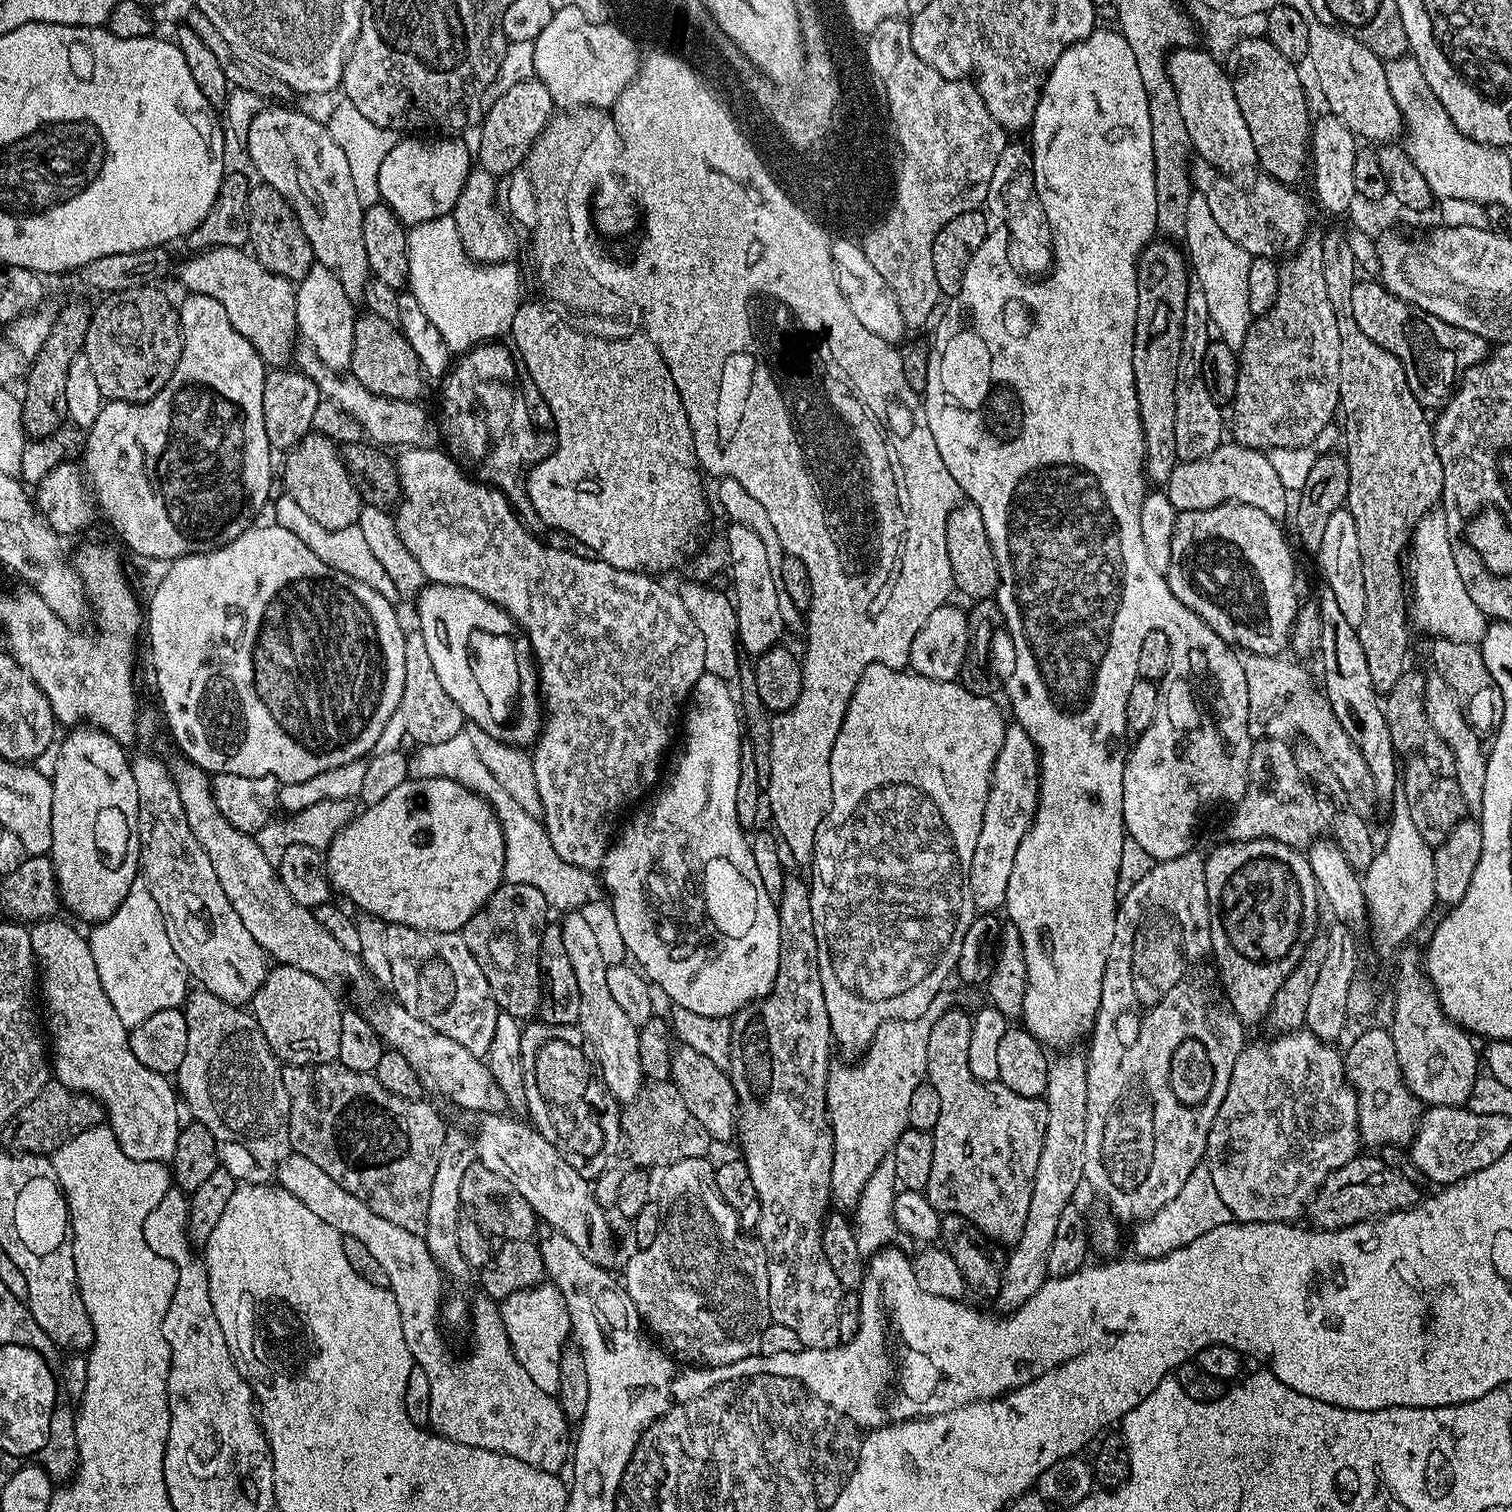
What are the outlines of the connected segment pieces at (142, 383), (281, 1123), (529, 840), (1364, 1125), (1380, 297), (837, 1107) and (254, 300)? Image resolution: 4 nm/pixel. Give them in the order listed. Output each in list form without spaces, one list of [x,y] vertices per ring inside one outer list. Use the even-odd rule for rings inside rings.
[[[145,286],[143,288],[131,288],[130,290],[122,290],[121,292],[109,292],[103,297],[104,300],[99,305],[93,307],[92,317],[90,318],[90,330],[86,330],[86,342],[84,343],[84,355],[90,360],[91,369],[94,370],[95,381],[105,401],[121,400],[127,404],[145,404],[150,398],[154,398],[164,389],[166,382],[174,374],[174,370],[180,361],[182,354],[182,346],[184,345],[184,335],[180,329],[180,314],[177,305],[172,304],[172,300],[160,288],[152,288],[153,286]]]
[[[194,988],[186,997],[183,1014],[187,1018],[186,1053],[182,1066],[174,1074],[179,1097],[187,1111],[188,1108],[192,1111],[191,1119],[214,1134],[222,1167],[230,1170],[237,1182],[267,1185],[271,1181],[268,1179],[277,1175],[280,1164],[292,1152],[292,1107],[281,1063],[270,1050],[266,1036],[249,1011],[228,1004],[204,989]]]
[[[467,731],[459,732],[452,738],[444,742],[419,745],[411,753],[408,759],[408,775],[411,779],[429,780],[430,778],[442,777],[446,780],[456,781],[462,786],[466,786],[469,791],[478,793],[492,807],[492,811],[500,820],[503,826],[504,849],[506,858],[504,859],[504,880],[505,883],[514,885],[534,886],[542,891],[551,909],[556,908],[561,912],[577,911],[590,902],[602,901],[606,898],[606,889],[601,879],[591,870],[582,867],[571,866],[568,862],[562,862],[558,856],[554,844],[545,833],[544,823],[539,817],[534,817],[519,806],[518,802],[493,777],[490,770],[479,760],[479,755],[475,752],[475,745],[471,744]]]
[[[1387,1027],[1366,1029],[1343,1057],[1344,1073],[1356,1091],[1361,1145],[1368,1150],[1380,1150],[1376,1148],[1384,1148],[1387,1144],[1411,1145],[1416,1127],[1420,1125],[1422,1105],[1402,1078],[1402,1066],[1398,1066],[1398,1050],[1391,1031]]]
[[[1372,278],[1357,279],[1350,307],[1354,310],[1358,330],[1362,330],[1370,342],[1378,342],[1378,346],[1390,350],[1390,354],[1402,362],[1406,382],[1410,382],[1414,398],[1418,398],[1426,410],[1439,410],[1448,404],[1464,372],[1481,364],[1490,351],[1489,341],[1478,334],[1470,334],[1470,330],[1462,330],[1450,322],[1442,322],[1442,318],[1434,318],[1434,314],[1415,308]]]
[[[931,1015],[920,1016],[917,1020],[891,1020],[876,1031],[876,1037],[868,1043],[866,1051],[856,1065],[833,1063],[828,1070],[826,1102],[828,1123],[832,1126],[832,1200],[840,1210],[855,1209],[866,1182],[879,1164],[889,1159],[892,1148],[908,1127],[908,1107],[914,1090],[925,1083],[928,1074],[928,1047],[934,1020]]]
[[[209,248],[197,251],[180,268],[180,280],[189,293],[214,298],[226,310],[230,326],[262,357],[265,365],[283,368],[293,359],[298,344],[296,331],[296,284],[274,275],[256,261],[251,251]]]

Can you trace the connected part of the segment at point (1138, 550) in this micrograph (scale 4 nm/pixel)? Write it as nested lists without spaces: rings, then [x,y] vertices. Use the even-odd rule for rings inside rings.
[[[1104,26],[1097,27],[1086,39],[1077,44],[1069,44],[1068,49],[1060,55],[1058,62],[1054,62],[1052,73],[1044,79],[1044,88],[1040,92],[1040,101],[1036,112],[1032,115],[1032,126],[1030,129],[1030,147],[1032,149],[1032,161],[1034,162],[1034,182],[1038,194],[1046,194],[1046,206],[1048,216],[1052,216],[1052,228],[1056,228],[1056,252],[1060,256],[1060,268],[1056,272],[1056,280],[1042,285],[1040,288],[1028,288],[1028,284],[1020,284],[1012,272],[1008,272],[1008,260],[1004,260],[1004,227],[996,226],[988,233],[988,237],[978,246],[974,258],[970,258],[970,266],[966,266],[966,274],[962,278],[962,286],[956,296],[947,301],[948,309],[940,320],[940,329],[936,332],[936,341],[932,344],[932,353],[928,356],[928,369],[924,372],[924,388],[922,387],[922,399],[926,410],[926,423],[930,426],[930,434],[934,434],[934,443],[938,445],[938,454],[942,454],[942,462],[946,462],[946,470],[950,470],[950,478],[958,482],[961,493],[974,506],[978,506],[978,514],[982,514],[982,522],[986,525],[986,534],[990,538],[990,546],[994,550],[994,558],[998,562],[998,574],[1000,585],[994,597],[996,605],[1000,607],[1000,620],[1008,627],[1012,635],[1012,648],[1016,651],[1016,661],[1012,664],[1012,677],[1008,680],[1008,704],[1012,707],[1015,723],[1021,724],[1030,734],[1037,752],[1040,753],[1040,804],[1036,808],[1036,816],[1032,824],[1026,830],[1022,842],[1018,846],[1018,854],[1014,854],[1014,870],[1010,870],[1010,882],[1006,886],[1004,895],[1004,908],[1008,912],[1007,919],[1014,926],[1018,926],[1018,934],[1022,934],[1022,946],[1026,954],[1026,970],[1028,971],[1028,985],[1026,986],[1026,998],[1024,999],[1024,1011],[1022,1013],[1023,1027],[1030,1035],[1049,1049],[1068,1048],[1076,1044],[1080,1039],[1087,1037],[1096,1024],[1096,1015],[1100,1009],[1102,998],[1102,974],[1106,970],[1106,962],[1110,954],[1110,946],[1114,942],[1114,922],[1116,921],[1116,909],[1118,897],[1116,887],[1118,886],[1118,874],[1122,862],[1122,842],[1126,838],[1124,830],[1124,819],[1122,818],[1122,782],[1124,781],[1124,762],[1126,759],[1126,744],[1124,748],[1124,736],[1128,732],[1126,722],[1126,701],[1130,699],[1130,690],[1138,678],[1138,654],[1142,654],[1142,642],[1146,634],[1160,628],[1160,621],[1167,620],[1174,608],[1173,601],[1167,583],[1162,582],[1162,572],[1151,564],[1147,556],[1147,548],[1143,544],[1142,525],[1139,521],[1139,514],[1142,510],[1146,495],[1146,473],[1144,470],[1144,435],[1142,434],[1142,422],[1138,414],[1138,394],[1134,386],[1134,334],[1136,333],[1136,311],[1138,310],[1138,286],[1136,273],[1136,262],[1144,247],[1157,235],[1156,211],[1158,202],[1154,198],[1154,142],[1150,134],[1150,102],[1146,98],[1146,90],[1142,86],[1142,74],[1138,74],[1138,62],[1134,58],[1134,50],[1130,50],[1130,42],[1118,30],[1112,32]]]

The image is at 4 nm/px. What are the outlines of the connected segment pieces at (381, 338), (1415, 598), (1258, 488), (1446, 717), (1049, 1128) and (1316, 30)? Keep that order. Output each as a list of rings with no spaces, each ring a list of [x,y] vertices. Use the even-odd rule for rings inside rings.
[[[365,311],[356,318],[350,374],[355,380],[362,382],[366,390],[395,400],[419,401],[426,383],[424,369],[418,362],[418,354],[414,354],[403,332],[397,325],[386,322],[370,311]]]
[[[1443,511],[1428,512],[1424,519],[1425,526],[1425,551],[1422,557],[1414,563],[1416,581],[1413,584],[1411,581],[1410,584],[1411,615],[1415,623],[1417,620],[1429,632],[1429,637],[1479,645],[1484,638],[1486,617],[1482,610],[1478,610],[1478,606],[1474,606],[1474,598],[1466,594],[1462,574],[1458,574],[1458,566],[1454,566],[1454,550]]]
[[[1235,442],[1221,443],[1220,447],[1201,460],[1177,463],[1168,479],[1166,493],[1177,513],[1206,510],[1231,502],[1258,507],[1279,522],[1288,512],[1290,499],[1288,489],[1282,486],[1282,478],[1278,478],[1274,466],[1270,466],[1267,455]]]
[[[1435,674],[1429,675],[1424,682],[1424,705],[1426,714],[1432,722],[1432,729],[1443,738],[1444,744],[1452,749],[1456,771],[1455,780],[1461,788],[1467,811],[1472,814],[1479,814],[1482,810],[1482,790],[1486,786],[1486,766],[1488,758],[1486,748],[1480,745],[1481,737],[1466,722],[1464,711],[1460,708],[1460,699],[1442,682],[1442,678]]]
[[[1083,1055],[1073,1060],[1055,1060],[1048,1065],[1048,1089],[1042,1097],[1046,1106],[1046,1138],[1042,1142],[1042,1158],[1038,1158],[1038,1170],[1034,1174],[1034,1190],[1030,1194],[1030,1210],[1026,1210],[1026,1226],[1022,1226],[1022,1238],[1011,1245],[1008,1261],[1002,1264],[1000,1289],[994,1298],[994,1304],[1000,1307],[1001,1313],[1016,1312],[1031,1296],[1049,1279],[1048,1259],[1050,1245],[1054,1242],[1054,1233],[1058,1230],[1058,1218],[1062,1218],[1062,1210],[1073,1203],[1072,1195],[1076,1187],[1084,1180],[1086,1166],[1086,1074],[1088,1062]]]
[[[1312,18],[1309,19],[1308,29],[1310,65],[1316,75],[1316,84],[1328,103],[1327,111],[1337,116],[1358,138],[1364,139],[1365,136],[1368,142],[1395,141],[1396,135],[1401,135],[1404,119],[1398,106],[1394,106],[1394,97],[1386,84],[1385,61],[1331,23]]]

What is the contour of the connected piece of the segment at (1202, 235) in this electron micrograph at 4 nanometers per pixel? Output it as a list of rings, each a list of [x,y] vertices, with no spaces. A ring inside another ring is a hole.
[[[1193,191],[1186,206],[1186,234],[1183,243],[1186,245],[1186,255],[1195,283],[1200,284],[1206,293],[1206,310],[1210,310],[1211,327],[1220,331],[1217,332],[1219,339],[1239,350],[1244,345],[1248,328],[1254,319],[1248,293],[1253,257],[1222,232],[1210,214],[1206,198],[1198,191]]]

